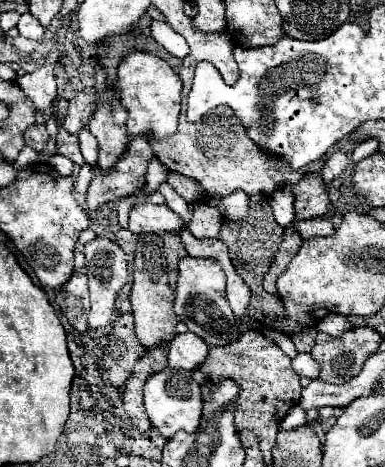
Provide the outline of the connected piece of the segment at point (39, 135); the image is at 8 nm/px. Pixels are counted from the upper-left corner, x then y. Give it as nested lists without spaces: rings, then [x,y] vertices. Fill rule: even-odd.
[[[32,125],[26,129],[24,133],[24,141],[28,147],[36,149],[36,151],[42,151],[44,145],[48,143],[48,131],[44,125]]]

